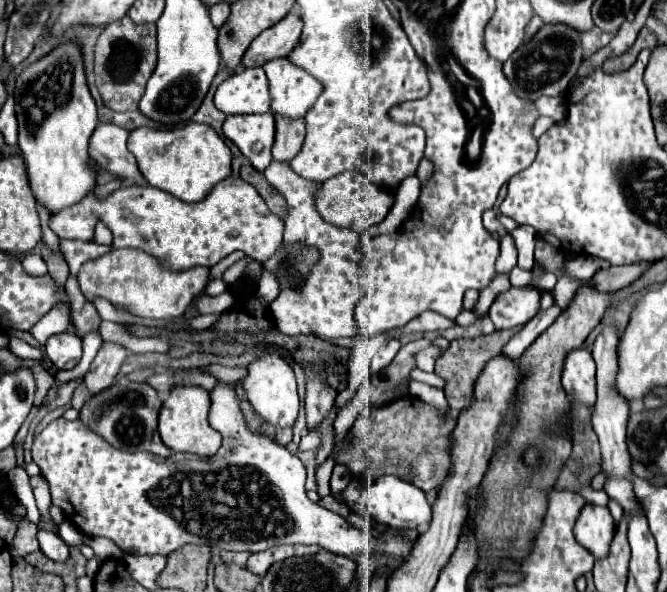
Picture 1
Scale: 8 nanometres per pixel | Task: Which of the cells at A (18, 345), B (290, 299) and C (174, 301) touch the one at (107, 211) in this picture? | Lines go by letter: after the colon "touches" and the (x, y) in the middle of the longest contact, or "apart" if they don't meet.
A: apart
B: touches (283, 229)
C: touches (158, 260)

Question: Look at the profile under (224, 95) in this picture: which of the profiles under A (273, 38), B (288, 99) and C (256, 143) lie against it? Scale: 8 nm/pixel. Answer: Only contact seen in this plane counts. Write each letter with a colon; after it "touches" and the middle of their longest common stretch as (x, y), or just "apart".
A: touches (251, 67)
B: touches (268, 87)
C: touches (247, 113)

